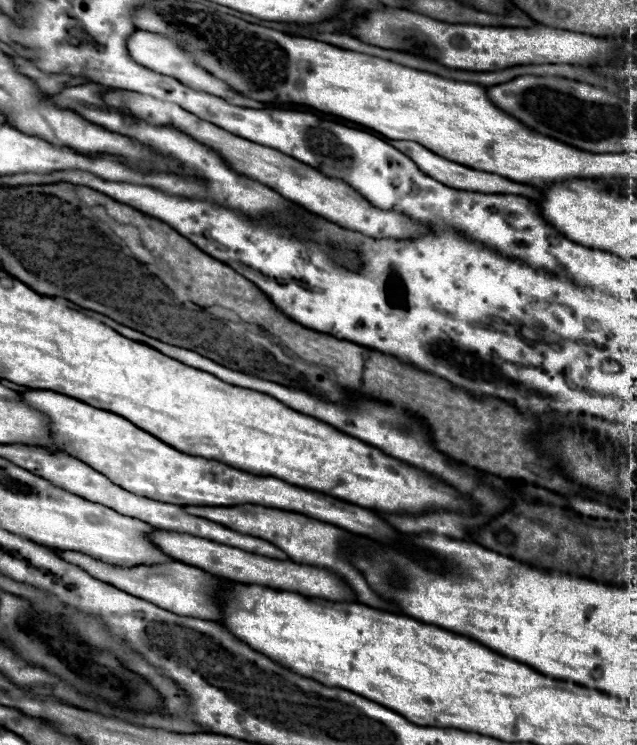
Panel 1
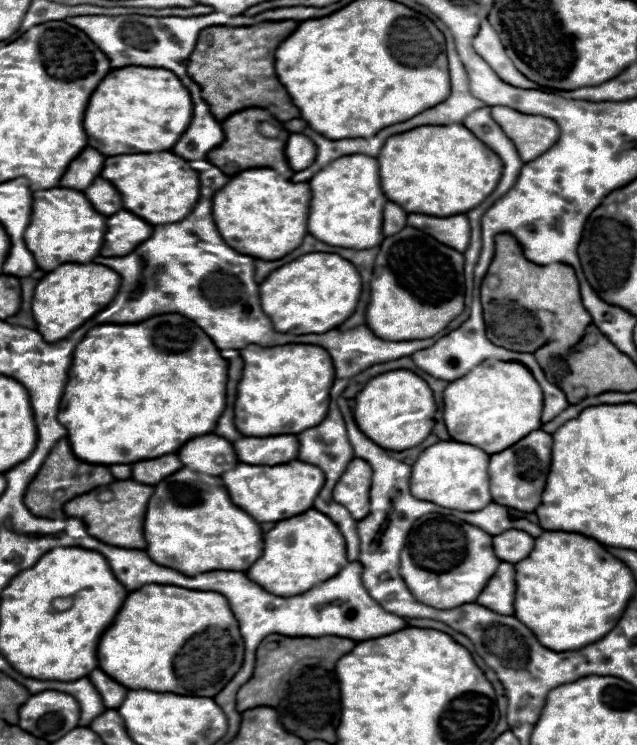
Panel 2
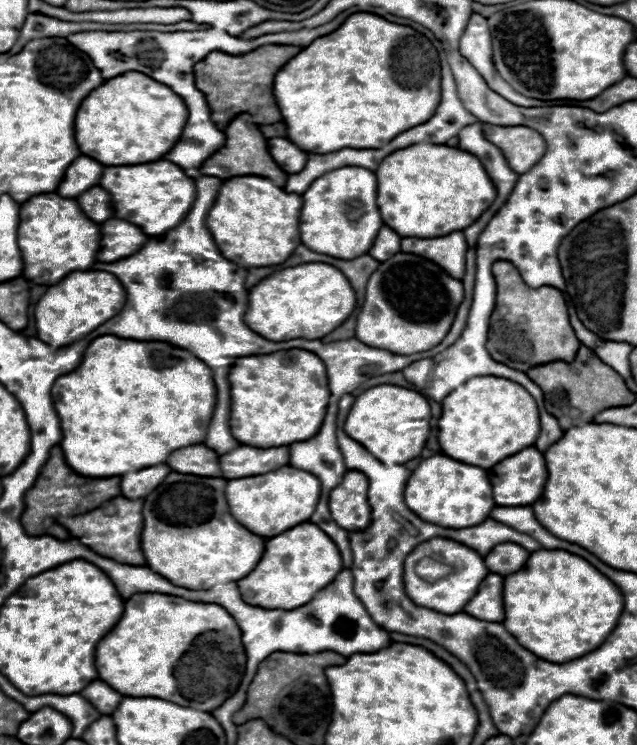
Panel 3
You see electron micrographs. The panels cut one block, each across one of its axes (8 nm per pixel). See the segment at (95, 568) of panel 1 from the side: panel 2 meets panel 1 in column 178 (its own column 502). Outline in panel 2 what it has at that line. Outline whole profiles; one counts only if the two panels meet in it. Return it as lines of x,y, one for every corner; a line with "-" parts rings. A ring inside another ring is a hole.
500,562
500,568
496,570
496,576
488,582
488,588
480,592
480,600
476,600
480,606
496,612
510,616
514,614
514,566
508,562

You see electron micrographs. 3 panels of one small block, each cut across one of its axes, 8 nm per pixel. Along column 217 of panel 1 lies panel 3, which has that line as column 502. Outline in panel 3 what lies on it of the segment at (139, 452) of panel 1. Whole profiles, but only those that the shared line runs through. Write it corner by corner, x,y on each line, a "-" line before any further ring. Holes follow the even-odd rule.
528,446
528,448
520,450
518,454
502,460
496,466
492,466
488,470
488,478
490,478
490,484
492,484
494,502
498,506
526,506
526,504
534,504
540,498
544,482
546,482
544,454
536,446

